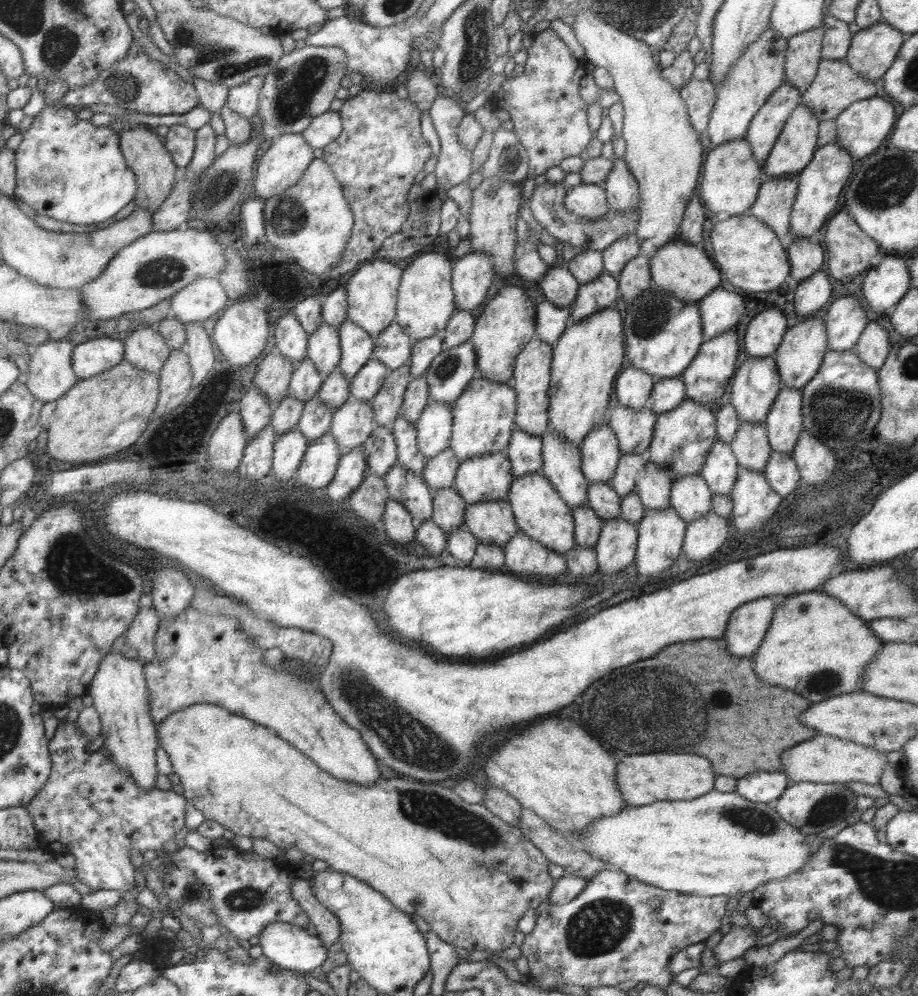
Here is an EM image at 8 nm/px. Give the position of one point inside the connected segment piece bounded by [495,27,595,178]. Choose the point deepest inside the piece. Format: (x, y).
(548, 115)

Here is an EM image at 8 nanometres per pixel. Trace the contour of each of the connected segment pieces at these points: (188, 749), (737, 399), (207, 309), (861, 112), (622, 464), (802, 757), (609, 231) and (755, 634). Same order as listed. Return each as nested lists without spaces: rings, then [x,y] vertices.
[[[197,703],[186,706],[181,710],[168,714],[156,728],[158,746],[166,752],[172,772],[179,777],[183,789],[182,795],[189,805],[203,813],[206,819],[214,820],[235,836],[265,838],[280,850],[297,848],[305,854],[311,854],[317,860],[323,860],[332,871],[349,873],[353,878],[367,883],[373,890],[380,892],[397,910],[413,917],[421,917],[428,924],[428,930],[434,932],[443,942],[454,945],[455,948],[469,950],[499,952],[512,945],[517,921],[529,910],[534,910],[538,904],[546,900],[554,880],[547,873],[548,860],[541,851],[521,834],[521,831],[494,814],[491,814],[481,803],[468,803],[461,800],[449,788],[441,788],[435,783],[422,783],[411,778],[380,778],[367,786],[355,786],[349,782],[339,782],[321,770],[310,758],[301,754],[294,746],[279,738],[274,732],[259,726],[247,718],[231,714],[223,707],[211,703]]]
[[[772,356],[748,357],[733,375],[729,402],[740,421],[761,423],[782,385]]]
[[[196,278],[168,299],[173,316],[184,324],[203,322],[227,304],[228,297],[218,279]]]
[[[873,95],[871,98],[858,100],[846,106],[835,118],[835,146],[849,153],[854,159],[869,156],[887,138],[895,124],[895,112],[886,96]]]
[[[622,453],[616,462],[613,474],[608,478],[608,485],[619,496],[623,498],[629,494],[631,489],[635,489],[635,479],[638,472],[643,470],[647,462],[646,455]]]
[[[815,734],[811,738],[782,750],[778,757],[788,784],[795,782],[839,784],[849,781],[877,784],[884,765],[887,764],[887,753],[827,734]]]
[[[545,181],[535,185],[529,197],[528,207],[535,220],[539,222],[547,234],[553,236],[557,242],[567,243],[571,246],[578,246],[580,249],[591,249],[602,251],[612,242],[624,236],[624,234],[634,234],[639,216],[639,206],[637,209],[620,213],[607,209],[599,218],[588,219],[569,212],[562,204],[563,197],[562,183]]]
[[[761,597],[744,602],[731,612],[722,636],[728,654],[750,657],[771,624],[774,608],[775,604],[768,597]]]

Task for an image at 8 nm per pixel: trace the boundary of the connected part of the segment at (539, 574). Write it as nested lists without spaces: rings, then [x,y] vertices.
[[[520,531],[502,546],[507,572],[552,581],[566,571],[564,556],[525,537]]]

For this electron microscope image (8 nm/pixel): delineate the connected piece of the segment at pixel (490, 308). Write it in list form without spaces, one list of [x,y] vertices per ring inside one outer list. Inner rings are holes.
[[[513,284],[503,285],[487,302],[482,313],[475,318],[470,336],[476,368],[483,378],[496,383],[511,382],[516,355],[536,334],[535,315],[535,304],[529,301],[521,288]]]

